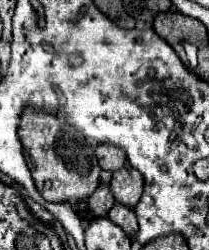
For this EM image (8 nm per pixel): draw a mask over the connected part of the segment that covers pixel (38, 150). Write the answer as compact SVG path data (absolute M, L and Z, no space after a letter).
M27 107L21 115L19 137L23 143L23 157L27 159L35 187L43 199L53 203L79 201L87 199L97 189L101 167L95 157L95 147L89 145L69 121L43 109Z

